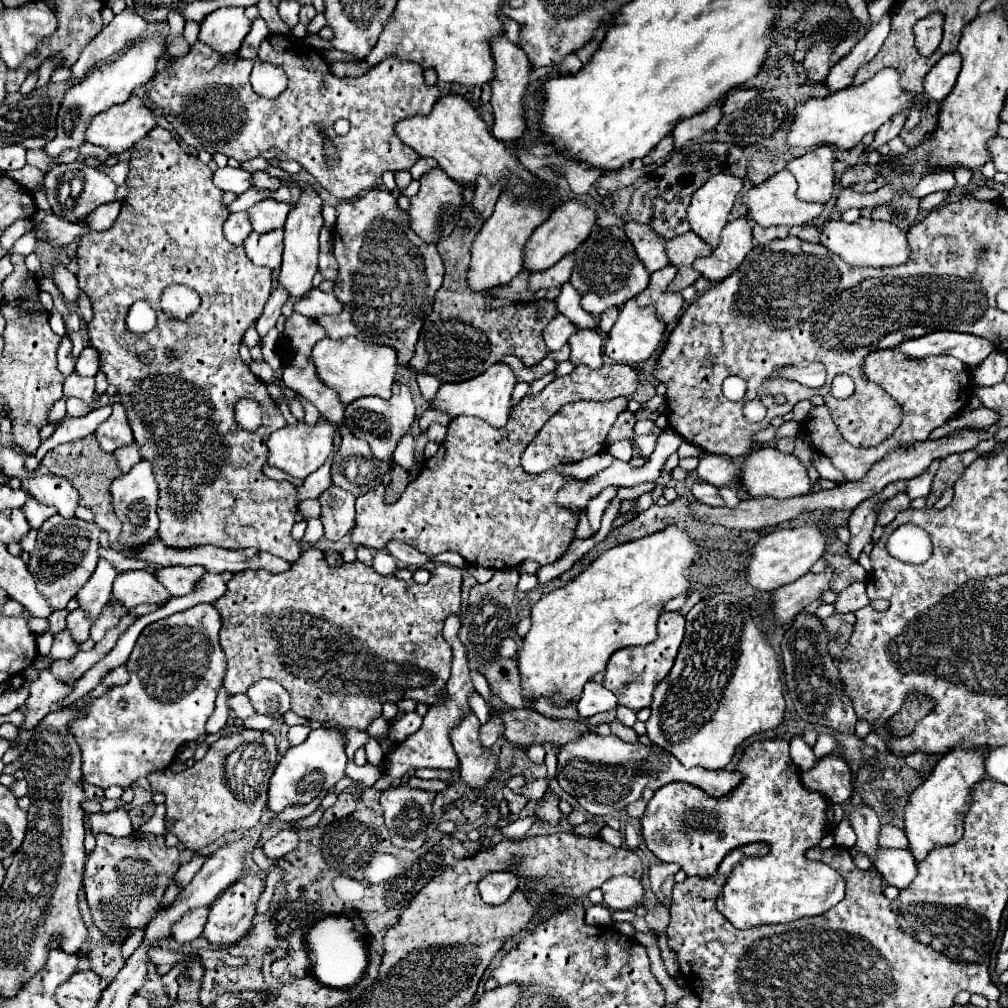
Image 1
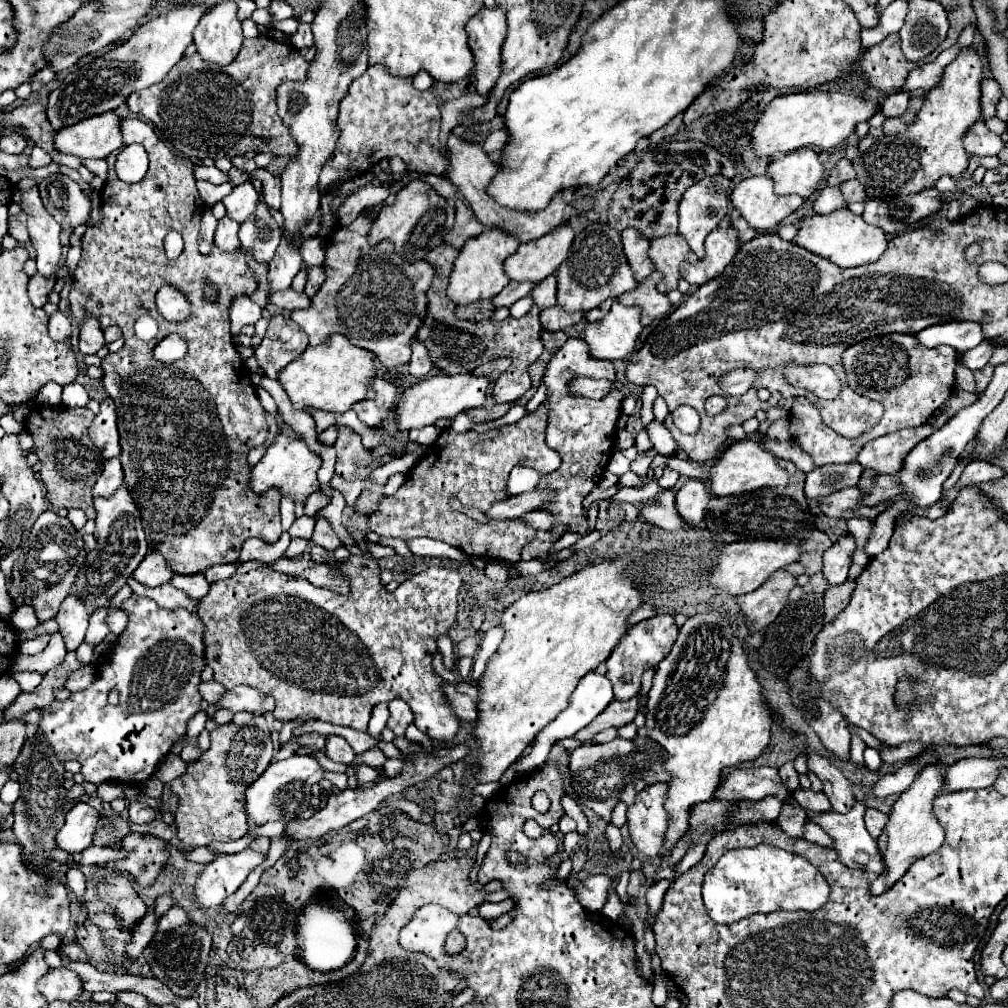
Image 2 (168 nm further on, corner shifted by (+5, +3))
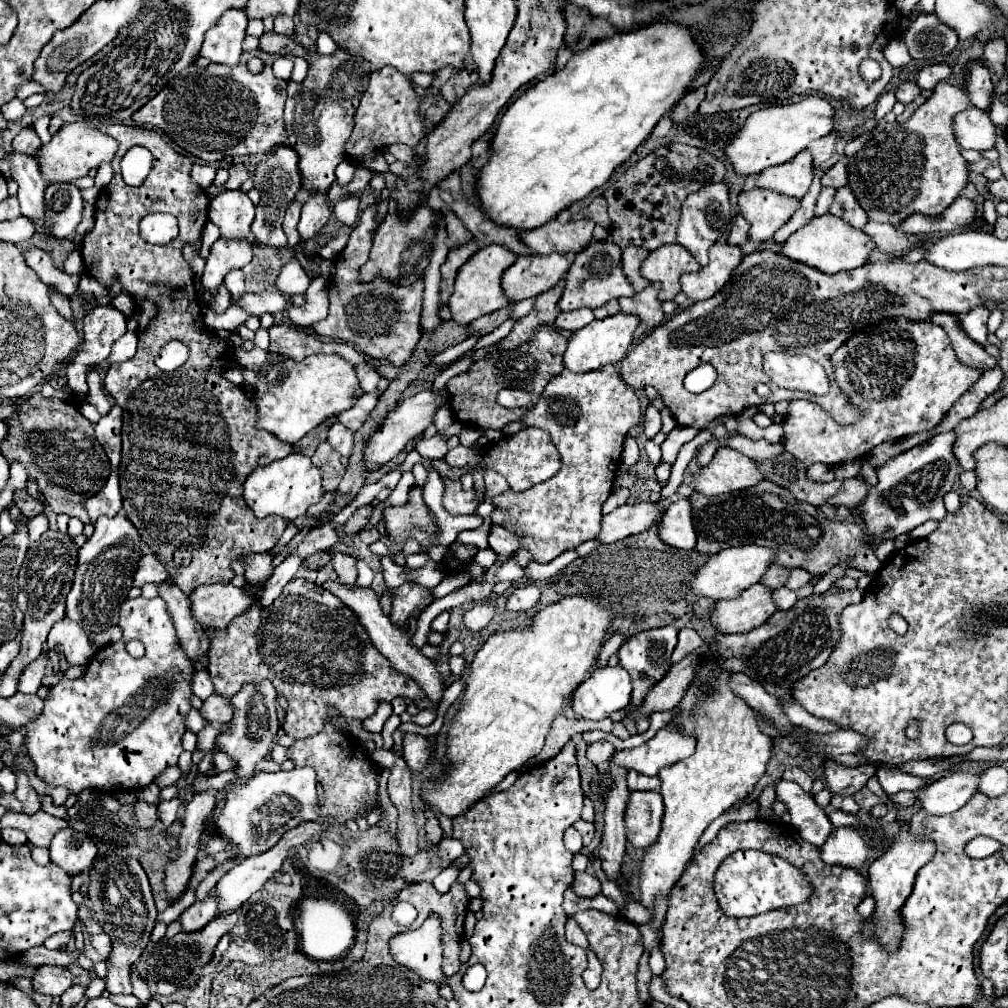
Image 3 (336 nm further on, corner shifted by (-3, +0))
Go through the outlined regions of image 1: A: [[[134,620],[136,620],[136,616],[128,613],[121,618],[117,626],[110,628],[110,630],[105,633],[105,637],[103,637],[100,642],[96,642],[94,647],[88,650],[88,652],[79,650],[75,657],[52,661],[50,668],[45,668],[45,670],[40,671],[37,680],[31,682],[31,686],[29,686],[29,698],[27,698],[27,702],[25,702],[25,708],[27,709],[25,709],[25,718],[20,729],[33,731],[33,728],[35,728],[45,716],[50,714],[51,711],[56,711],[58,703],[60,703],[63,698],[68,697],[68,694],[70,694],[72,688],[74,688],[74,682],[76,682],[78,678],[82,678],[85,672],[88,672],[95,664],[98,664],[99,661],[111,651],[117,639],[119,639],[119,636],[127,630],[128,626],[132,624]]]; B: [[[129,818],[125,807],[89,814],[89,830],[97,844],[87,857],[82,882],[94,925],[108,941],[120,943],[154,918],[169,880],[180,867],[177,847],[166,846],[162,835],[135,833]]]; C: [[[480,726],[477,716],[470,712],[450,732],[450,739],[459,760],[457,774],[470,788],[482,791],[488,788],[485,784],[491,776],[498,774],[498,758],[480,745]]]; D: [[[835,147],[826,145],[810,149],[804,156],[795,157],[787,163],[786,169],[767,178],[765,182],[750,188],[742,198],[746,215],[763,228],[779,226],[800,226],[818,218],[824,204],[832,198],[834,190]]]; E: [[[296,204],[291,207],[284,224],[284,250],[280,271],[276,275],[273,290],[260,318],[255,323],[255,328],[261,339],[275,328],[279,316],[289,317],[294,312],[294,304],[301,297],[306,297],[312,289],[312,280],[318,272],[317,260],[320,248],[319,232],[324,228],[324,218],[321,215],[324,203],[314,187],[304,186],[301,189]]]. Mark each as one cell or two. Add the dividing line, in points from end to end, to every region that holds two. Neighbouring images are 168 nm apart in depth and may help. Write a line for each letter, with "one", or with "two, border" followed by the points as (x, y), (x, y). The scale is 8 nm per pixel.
A: two, border (50, 668), (49, 671), (55, 677), (73, 685)
B: two, border (134, 832), (122, 837), (110, 836), (103, 832), (98, 833), (96, 836)
C: one
D: two, border (786, 168), (794, 177), (797, 184), (795, 194), (800, 199), (823, 204)
E: two, border (276, 281), (287, 291), (286, 301), (281, 308), (282, 313)

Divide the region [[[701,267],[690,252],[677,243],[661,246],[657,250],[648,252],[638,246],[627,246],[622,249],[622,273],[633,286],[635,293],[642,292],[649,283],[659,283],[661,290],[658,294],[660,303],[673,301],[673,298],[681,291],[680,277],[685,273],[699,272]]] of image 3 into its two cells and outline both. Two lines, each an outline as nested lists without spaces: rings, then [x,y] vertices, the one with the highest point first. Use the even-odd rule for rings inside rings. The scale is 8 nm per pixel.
[[[677,243],[661,246],[648,254],[640,265],[642,279],[659,283],[660,303],[673,301],[681,291],[680,277],[685,273],[699,272],[701,267],[690,252]]]
[[[627,246],[622,249],[622,273],[633,286],[635,293],[642,292],[649,286],[649,282],[642,279],[640,272],[640,265],[648,254],[648,250],[643,250],[638,246]]]

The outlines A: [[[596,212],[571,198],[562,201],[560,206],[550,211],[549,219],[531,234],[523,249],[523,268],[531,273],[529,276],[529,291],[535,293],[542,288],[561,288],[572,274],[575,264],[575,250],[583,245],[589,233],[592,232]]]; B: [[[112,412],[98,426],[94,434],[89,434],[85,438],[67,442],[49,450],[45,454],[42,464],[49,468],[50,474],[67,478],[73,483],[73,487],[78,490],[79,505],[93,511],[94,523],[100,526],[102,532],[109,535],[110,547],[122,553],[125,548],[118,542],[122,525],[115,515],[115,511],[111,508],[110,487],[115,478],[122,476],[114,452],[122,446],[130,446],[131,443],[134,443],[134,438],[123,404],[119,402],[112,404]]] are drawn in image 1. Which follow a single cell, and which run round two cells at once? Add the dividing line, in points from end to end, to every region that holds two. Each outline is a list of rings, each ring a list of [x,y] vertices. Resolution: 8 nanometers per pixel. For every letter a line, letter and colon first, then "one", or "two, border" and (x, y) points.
A: two, border (572, 254), (559, 259), (551, 267), (531, 273)
B: two, border (94, 434), (98, 445), (105, 451), (113, 453)

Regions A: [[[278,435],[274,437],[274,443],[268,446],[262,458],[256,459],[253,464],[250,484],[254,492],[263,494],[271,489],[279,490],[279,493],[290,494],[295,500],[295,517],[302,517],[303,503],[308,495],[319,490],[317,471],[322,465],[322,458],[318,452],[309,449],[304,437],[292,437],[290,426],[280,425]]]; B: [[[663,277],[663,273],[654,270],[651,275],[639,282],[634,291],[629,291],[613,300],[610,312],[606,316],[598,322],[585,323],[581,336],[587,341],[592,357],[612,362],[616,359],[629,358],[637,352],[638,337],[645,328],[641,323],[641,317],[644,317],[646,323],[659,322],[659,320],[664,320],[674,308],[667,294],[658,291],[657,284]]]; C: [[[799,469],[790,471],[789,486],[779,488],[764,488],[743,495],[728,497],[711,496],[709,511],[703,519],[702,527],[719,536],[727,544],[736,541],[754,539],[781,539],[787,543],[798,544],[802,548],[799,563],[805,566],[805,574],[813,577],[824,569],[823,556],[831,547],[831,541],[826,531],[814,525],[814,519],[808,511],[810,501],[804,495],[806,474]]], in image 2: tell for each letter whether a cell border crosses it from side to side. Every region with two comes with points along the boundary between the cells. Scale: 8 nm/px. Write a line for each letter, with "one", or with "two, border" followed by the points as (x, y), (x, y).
A: one
B: two, border (617, 297), (623, 304), (636, 305), (640, 309), (641, 316)
C: one

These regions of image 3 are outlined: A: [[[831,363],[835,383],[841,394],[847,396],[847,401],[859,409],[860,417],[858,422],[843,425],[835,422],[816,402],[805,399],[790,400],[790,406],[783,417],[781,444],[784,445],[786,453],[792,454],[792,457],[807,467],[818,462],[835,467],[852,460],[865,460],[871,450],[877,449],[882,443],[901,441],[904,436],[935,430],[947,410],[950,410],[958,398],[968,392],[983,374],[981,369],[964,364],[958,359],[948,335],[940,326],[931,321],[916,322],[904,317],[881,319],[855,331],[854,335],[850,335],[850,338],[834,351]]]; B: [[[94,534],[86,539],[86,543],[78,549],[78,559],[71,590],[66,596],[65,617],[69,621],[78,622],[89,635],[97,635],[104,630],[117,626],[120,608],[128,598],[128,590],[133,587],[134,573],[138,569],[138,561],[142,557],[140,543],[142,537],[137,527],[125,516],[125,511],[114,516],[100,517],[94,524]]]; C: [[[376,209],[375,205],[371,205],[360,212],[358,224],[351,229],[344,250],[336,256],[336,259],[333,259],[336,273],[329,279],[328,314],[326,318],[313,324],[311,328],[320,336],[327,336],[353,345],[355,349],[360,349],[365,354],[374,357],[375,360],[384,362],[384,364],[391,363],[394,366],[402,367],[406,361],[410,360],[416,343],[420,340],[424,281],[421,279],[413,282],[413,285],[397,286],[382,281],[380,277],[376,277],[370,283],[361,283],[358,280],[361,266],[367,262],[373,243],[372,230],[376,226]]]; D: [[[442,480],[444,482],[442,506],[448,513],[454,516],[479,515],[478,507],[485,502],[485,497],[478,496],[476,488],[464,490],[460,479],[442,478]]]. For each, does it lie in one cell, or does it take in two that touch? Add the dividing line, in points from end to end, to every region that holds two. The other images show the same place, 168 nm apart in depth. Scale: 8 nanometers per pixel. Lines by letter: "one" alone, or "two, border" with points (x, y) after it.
A: one
B: one
C: one
D: one

